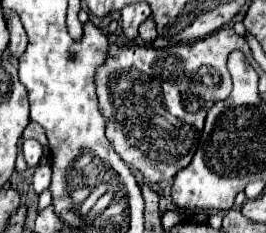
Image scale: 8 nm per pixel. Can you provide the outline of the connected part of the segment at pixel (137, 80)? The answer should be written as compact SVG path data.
M232 27L220 29L200 41L180 43L166 49L118 43L108 45L106 59L94 75L100 113L106 119L106 137L112 143L114 151L130 167L138 169L150 185L170 181L180 169L184 169L192 161L192 155L198 147L198 139L204 127L206 111L216 101L226 99L232 91L232 80L226 69L226 59L234 49L240 49L244 53L250 51L246 39L238 35Z

